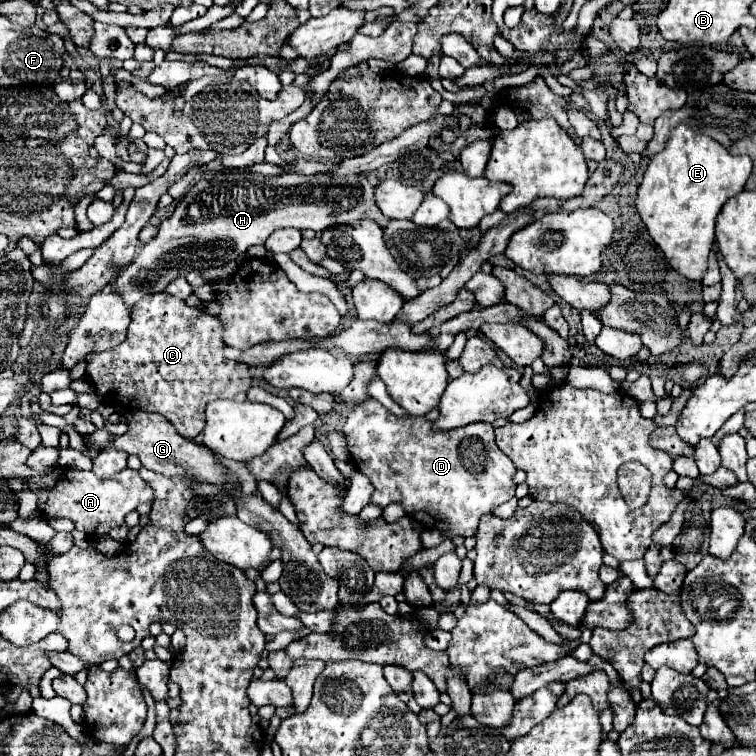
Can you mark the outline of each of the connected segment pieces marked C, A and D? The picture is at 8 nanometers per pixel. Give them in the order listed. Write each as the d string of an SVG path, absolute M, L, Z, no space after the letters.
M158 292L142 298L132 308L132 324L126 340L114 350L94 352L84 356L86 376L94 382L98 398L110 406L124 406L130 410L144 410L162 414L184 438L196 438L204 430L204 408L212 400L246 400L246 390L252 386L250 368L246 364L226 360L222 342L222 326L218 318L206 314L200 308L188 308L180 298L168 292Z
M122 470L114 474L112 478L98 478L96 480L68 480L68 488L60 490L54 498L54 506L42 506L46 516L52 518L70 518L78 530L92 534L92 536L104 536L112 528L118 528L124 524L124 516L132 510L136 510L138 504L154 502L154 492L150 486L140 478L136 470Z
M366 398L362 404L356 404L354 410L348 414L346 424L342 428L346 436L348 452L362 474L370 478L374 484L372 504L388 506L390 502L400 502L406 508L406 514L416 520L436 520L438 530L446 536L474 536L478 528L478 520L484 514L490 514L492 508L500 506L502 502L514 498L516 484L512 476L516 472L514 464L502 450L498 450L494 442L494 428L492 424L478 422L474 426L464 426L458 430L448 432L434 432L432 422L424 418L398 418L388 412L378 400Z

